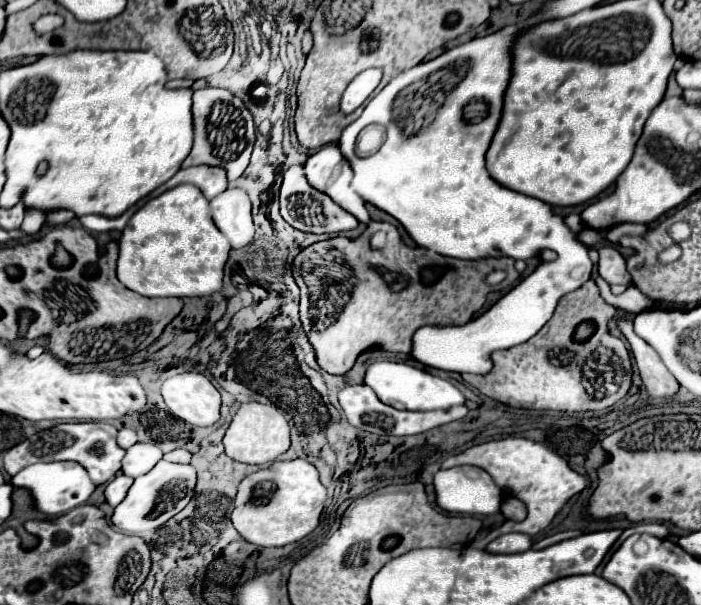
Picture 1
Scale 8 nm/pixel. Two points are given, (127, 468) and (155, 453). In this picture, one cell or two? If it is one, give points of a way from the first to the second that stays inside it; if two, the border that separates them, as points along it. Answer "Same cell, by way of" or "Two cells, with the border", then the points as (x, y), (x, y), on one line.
Same cell, by way of (141, 462)

